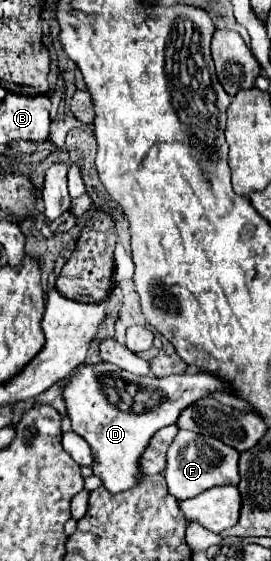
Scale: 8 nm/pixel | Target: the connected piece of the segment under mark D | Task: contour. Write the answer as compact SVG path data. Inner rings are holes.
M109 362L97 364L81 364L63 384L63 400L67 408L67 416L71 420L71 430L77 432L93 450L93 474L101 478L109 492L123 492L137 484L139 456L147 448L151 436L169 424L175 424L183 408L191 406L193 402L207 398L215 392L235 394L233 386L215 378L215 374L199 372L199 374L181 374L181 376L133 376L131 372L121 370ZM105 388L117 388L121 402L111 404Z

